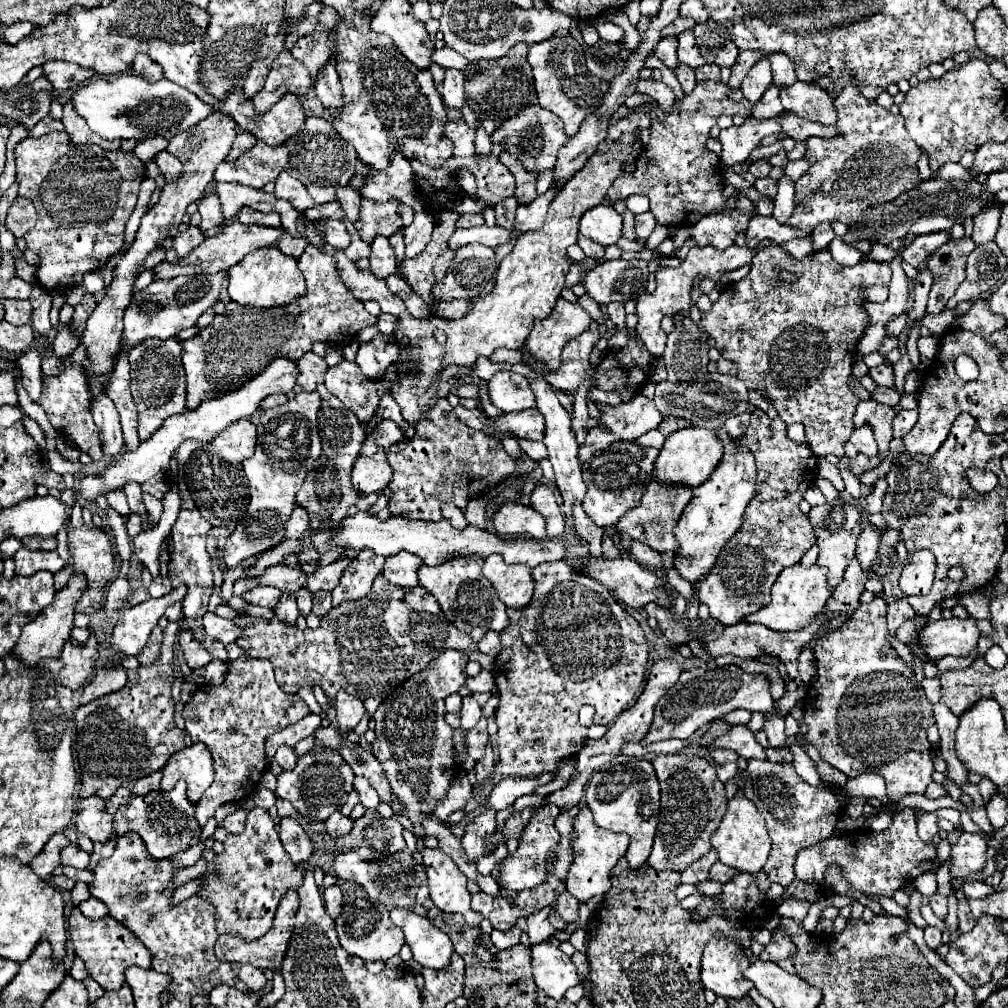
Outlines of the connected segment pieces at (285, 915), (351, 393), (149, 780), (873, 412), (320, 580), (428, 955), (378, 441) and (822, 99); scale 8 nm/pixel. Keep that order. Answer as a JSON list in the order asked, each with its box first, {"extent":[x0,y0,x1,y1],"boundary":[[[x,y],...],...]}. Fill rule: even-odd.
[{"extent":[216,891,298,971],"boundary":[[[290,891],[284,895],[276,917],[274,917],[274,927],[260,937],[258,941],[246,943],[234,935],[220,935],[216,941],[216,957],[220,961],[232,961],[232,963],[250,963],[258,969],[272,969],[272,971],[280,971],[282,969],[282,959],[286,957],[286,949],[288,949],[288,941],[292,937],[292,929],[294,929],[294,919],[296,919],[296,909],[298,909],[298,893]]]},{"extent":[326,359,398,423],"boundary":[[[342,359],[338,365],[330,367],[326,373],[326,389],[334,393],[352,413],[356,413],[360,423],[368,423],[372,413],[378,409],[380,397],[390,391],[390,385],[396,383],[398,367],[390,365],[380,381],[368,381],[360,373],[360,367],[354,361]]]},{"extent":[132,771,162,795],"boundary":[[[156,771],[156,773],[152,773],[152,775],[146,775],[146,777],[138,779],[132,793],[134,793],[134,795],[146,795],[146,793],[150,793],[150,791],[158,791],[158,789],[160,789],[160,777],[162,777],[162,773]]]},{"extent":[854,399,898,459],"boundary":[[[870,399],[862,401],[854,413],[854,427],[862,425],[872,427],[876,441],[878,441],[878,447],[880,447],[880,459],[888,457],[888,451],[890,451],[888,443],[892,441],[892,419],[896,413],[898,413],[898,409],[894,411],[894,407],[878,405],[876,401],[872,403]]]},{"extent":[306,557,352,593],"boundary":[[[340,557],[334,563],[316,569],[314,573],[308,575],[306,589],[312,591],[312,593],[316,593],[316,591],[332,591],[340,583],[340,577],[342,577],[344,569],[348,569],[350,561],[352,561],[352,557]]]},{"extent":[390,909,454,971],"boundary":[[[392,909],[390,919],[404,931],[406,943],[412,947],[414,959],[420,965],[436,971],[450,965],[450,957],[454,953],[452,941],[446,933],[436,929],[432,921],[412,913],[410,909]]]},{"extent":[360,419,404,457],"boundary":[[[384,419],[384,421],[376,427],[376,431],[366,437],[360,455],[362,455],[362,457],[372,457],[380,447],[386,449],[386,447],[390,447],[390,445],[394,445],[394,443],[400,443],[402,439],[404,439],[404,433],[396,427],[396,423],[390,421],[390,419]]]},{"extent":[780,81,836,125],"boundary":[[[796,81],[794,85],[780,89],[780,99],[784,109],[796,113],[798,117],[822,125],[836,123],[836,107],[830,95],[816,85],[806,85],[802,81]]]}]

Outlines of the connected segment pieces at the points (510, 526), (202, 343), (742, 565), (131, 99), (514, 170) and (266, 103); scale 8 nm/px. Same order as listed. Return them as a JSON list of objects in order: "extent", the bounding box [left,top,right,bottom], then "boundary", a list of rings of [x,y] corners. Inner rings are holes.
[{"extent":[492,501,546,539],"boundary":[[[506,501],[502,503],[494,517],[492,517],[494,529],[498,535],[508,537],[508,535],[524,535],[530,539],[544,539],[546,537],[546,521],[540,513],[530,509],[528,505],[516,503],[516,501]]]},{"extent":[182,241,376,409],"boundary":[[[326,241],[322,247],[312,243],[306,245],[302,257],[298,259],[298,267],[306,277],[308,293],[296,299],[292,305],[258,309],[242,307],[230,301],[226,303],[226,311],[222,315],[216,315],[206,329],[184,341],[182,363],[188,379],[188,409],[196,409],[200,401],[208,401],[208,397],[220,397],[220,393],[228,393],[228,389],[240,389],[244,381],[260,375],[276,357],[298,355],[300,359],[306,351],[312,349],[312,343],[316,341],[342,343],[352,339],[360,329],[376,325],[376,317],[370,315],[364,305],[352,297],[344,281],[340,281],[332,251],[336,249]],[[294,345],[298,345],[296,351]]]},{"extent":[696,409,818,625],"boundary":[[[754,409],[752,423],[746,435],[740,437],[740,445],[748,445],[756,457],[756,495],[744,513],[740,531],[726,543],[706,579],[696,585],[700,603],[706,603],[710,615],[722,625],[736,625],[746,615],[768,605],[770,587],[780,571],[796,565],[816,541],[808,517],[798,507],[818,471],[818,457],[812,449],[790,441],[786,437],[786,423],[782,419],[768,419],[760,409]]]},{"extent":[72,75,212,139],"boundary":[[[116,75],[114,79],[94,77],[90,85],[78,87],[72,95],[72,103],[76,111],[86,119],[90,129],[104,139],[148,139],[148,137],[164,137],[172,139],[176,133],[188,131],[192,125],[200,123],[212,113],[212,107],[200,101],[188,89],[162,79],[156,83],[148,83],[138,75]]]},{"extent":[498,151,538,205],"boundary":[[[502,151],[498,159],[510,169],[510,173],[512,173],[514,179],[516,179],[516,199],[518,199],[518,203],[526,205],[526,203],[534,201],[536,195],[538,195],[538,193],[536,193],[536,175],[534,175],[534,173],[528,173],[528,171],[520,165],[520,161],[516,161],[516,157],[512,157],[512,155],[506,153],[506,151]]]},{"extent":[254,49,313,111],"boundary":[[[284,49],[272,65],[266,85],[262,87],[262,91],[256,93],[254,107],[258,111],[264,111],[272,107],[272,101],[278,101],[286,93],[294,93],[297,96],[306,95],[312,85],[313,82],[304,65],[298,59],[294,59],[288,49]]]}]

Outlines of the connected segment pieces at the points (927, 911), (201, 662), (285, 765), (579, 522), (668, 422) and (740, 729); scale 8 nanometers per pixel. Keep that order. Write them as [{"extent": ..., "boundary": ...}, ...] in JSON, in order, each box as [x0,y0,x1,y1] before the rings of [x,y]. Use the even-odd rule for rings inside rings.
[{"extent":[921,905,948,932],"boundary":[[[926,905],[921,908],[921,915],[929,926],[939,927],[942,932],[948,928],[948,925],[944,921],[936,917],[930,905]]]},{"extent":[180,631,212,669],"boundary":[[[180,631],[180,645],[184,649],[184,657],[186,663],[190,665],[190,669],[196,667],[206,667],[212,661],[212,655],[192,637],[192,631]]]},{"extent":[276,747,296,769],"boundary":[[[282,747],[276,751],[276,761],[282,769],[292,769],[292,765],[296,765],[296,755],[292,747]]]},{"extent":[572,503,604,557],"boundary":[[[576,503],[576,507],[572,509],[572,517],[574,517],[574,529],[576,529],[576,535],[584,541],[588,541],[588,547],[590,547],[590,555],[592,557],[602,557],[602,535],[604,535],[604,529],[598,529],[596,525],[590,523],[588,515],[584,513],[582,505]]]},{"extent":[658,417,690,437],"boundary":[[[666,417],[666,419],[660,423],[658,431],[660,431],[664,437],[668,437],[668,435],[672,435],[676,429],[684,429],[684,427],[690,427],[690,423],[688,423],[686,419],[678,419],[678,417]]]},{"extent":[700,725,766,759],"boundary":[[[734,725],[728,733],[714,737],[708,745],[700,747],[702,755],[708,755],[712,747],[726,747],[736,751],[744,759],[766,759],[764,747],[754,739],[754,733],[746,725]]]}]

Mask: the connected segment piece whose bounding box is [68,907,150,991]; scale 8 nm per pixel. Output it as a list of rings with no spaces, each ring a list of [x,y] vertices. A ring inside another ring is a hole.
[[[74,907],[68,917],[68,935],[74,953],[86,963],[90,977],[96,983],[100,983],[106,991],[116,991],[124,985],[124,971],[128,967],[136,965],[142,969],[150,969],[150,953],[146,945],[142,945],[136,937],[132,937],[132,933],[112,917],[90,921],[80,913],[78,907]]]

